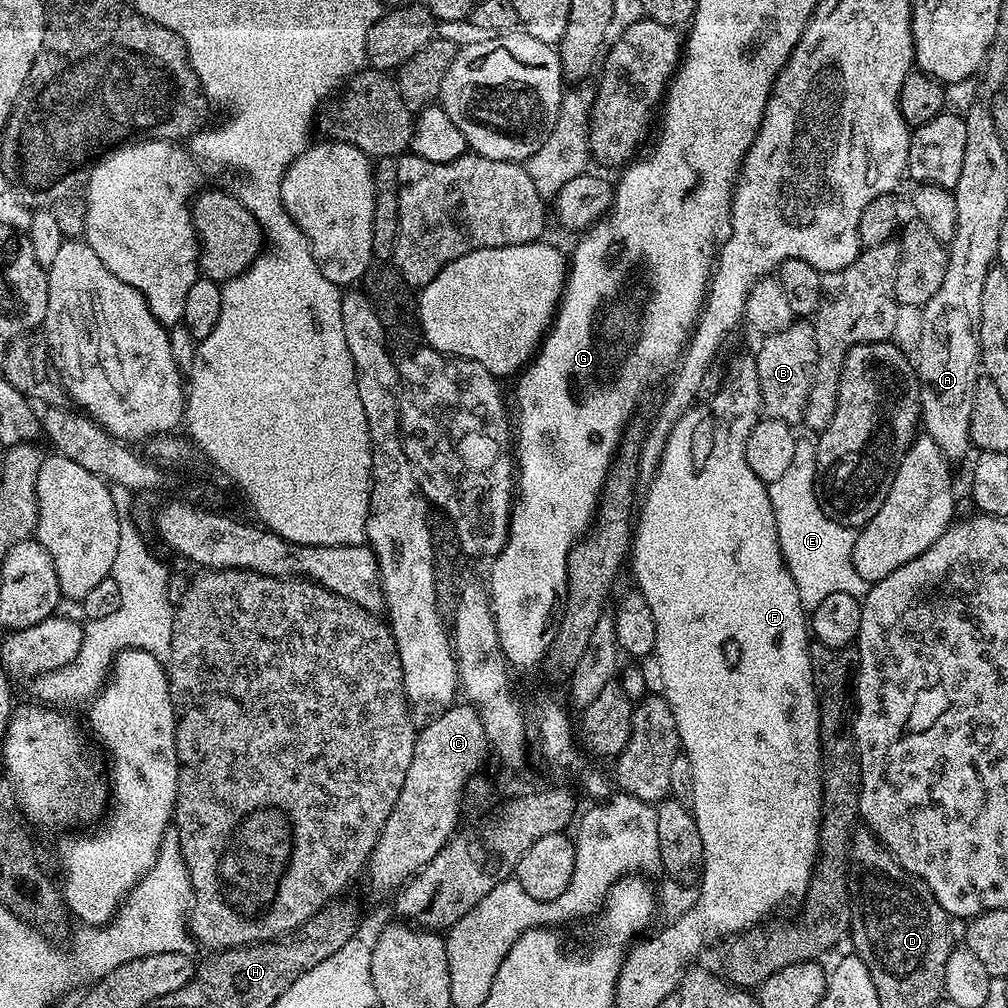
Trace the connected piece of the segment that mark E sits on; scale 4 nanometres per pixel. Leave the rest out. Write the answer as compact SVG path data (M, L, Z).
M797 439L790 467L779 476L778 482L768 485L768 493L774 506L774 522L778 526L778 542L782 558L790 570L790 578L794 578L794 586L798 586L798 602L802 602L804 609L811 610L818 606L818 602L823 602L829 594L854 594L862 598L867 594L870 585L862 578L862 574L858 574L858 570L854 570L852 555L856 532L834 522L822 510L816 479L816 440L808 439L810 440Z

